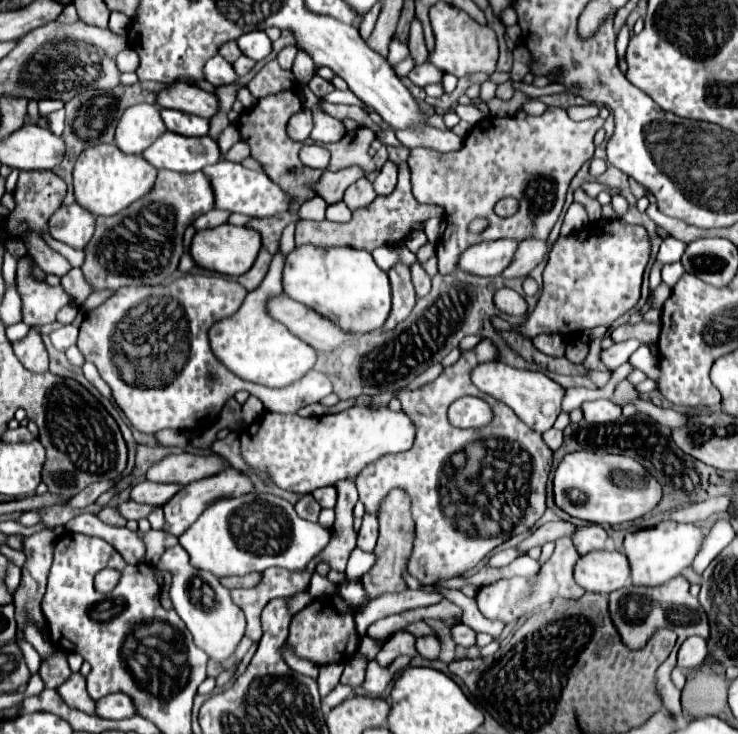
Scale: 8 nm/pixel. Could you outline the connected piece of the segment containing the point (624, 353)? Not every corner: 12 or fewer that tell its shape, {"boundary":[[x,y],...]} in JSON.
{"boundary":[[638,340],[612,344],[600,352],[608,370],[628,362],[630,354],[640,346]]}

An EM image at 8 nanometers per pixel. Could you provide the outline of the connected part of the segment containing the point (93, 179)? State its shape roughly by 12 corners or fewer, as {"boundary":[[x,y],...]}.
{"boundary":[[114,144],[76,160],[74,198],[112,216],[154,186],[158,170]]}

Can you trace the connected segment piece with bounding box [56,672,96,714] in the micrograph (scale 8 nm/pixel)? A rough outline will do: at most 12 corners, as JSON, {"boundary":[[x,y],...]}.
{"boundary":[[80,672],[56,690],[68,706],[94,714],[96,702],[86,692]]}

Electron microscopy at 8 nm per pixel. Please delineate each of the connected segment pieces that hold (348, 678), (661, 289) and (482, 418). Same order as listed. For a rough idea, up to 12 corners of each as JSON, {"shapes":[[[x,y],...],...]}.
{"shapes":[[[358,654],[346,664],[342,682],[362,684],[368,658]],[[664,282],[653,291],[652,308],[660,310],[671,289]],[[472,396],[452,404],[452,426],[478,428],[490,422],[490,406]]]}

